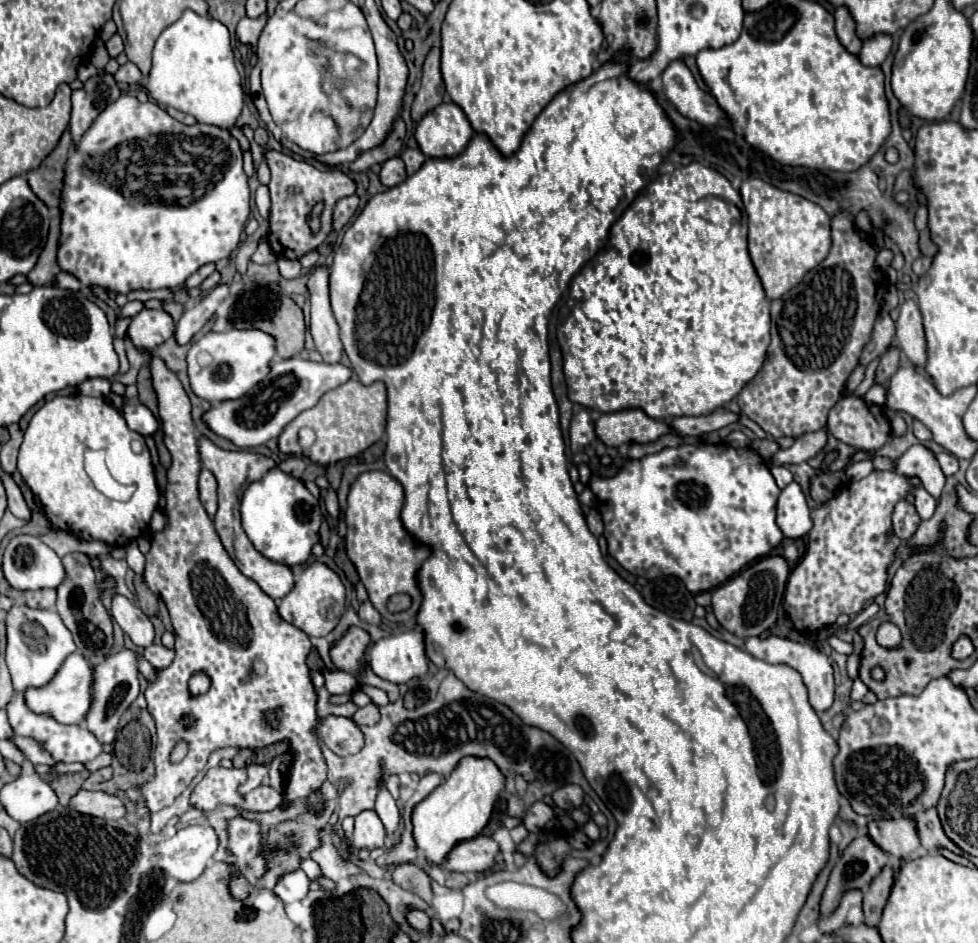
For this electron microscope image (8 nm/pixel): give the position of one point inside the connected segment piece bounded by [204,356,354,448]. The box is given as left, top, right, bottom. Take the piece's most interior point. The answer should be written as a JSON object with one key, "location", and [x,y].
{"location":[294,385]}

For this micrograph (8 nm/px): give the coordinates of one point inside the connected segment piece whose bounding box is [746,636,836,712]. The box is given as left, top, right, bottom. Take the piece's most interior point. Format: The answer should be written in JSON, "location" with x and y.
{"location":[814,667]}

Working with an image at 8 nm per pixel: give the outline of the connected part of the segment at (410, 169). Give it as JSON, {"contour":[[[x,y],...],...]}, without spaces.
{"contour":[[[406,148],[400,158],[402,158],[404,164],[406,164],[408,176],[412,176],[412,174],[424,164],[424,160],[426,160],[426,156],[420,152],[420,148]]]}

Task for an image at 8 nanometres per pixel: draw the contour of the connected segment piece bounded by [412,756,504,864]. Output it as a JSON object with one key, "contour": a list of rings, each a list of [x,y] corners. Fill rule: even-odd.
{"contour":[[[462,758],[456,770],[412,812],[416,844],[426,852],[430,862],[442,864],[446,854],[460,842],[474,838],[482,832],[492,816],[494,802],[504,790],[504,776],[492,760],[486,758]]]}

